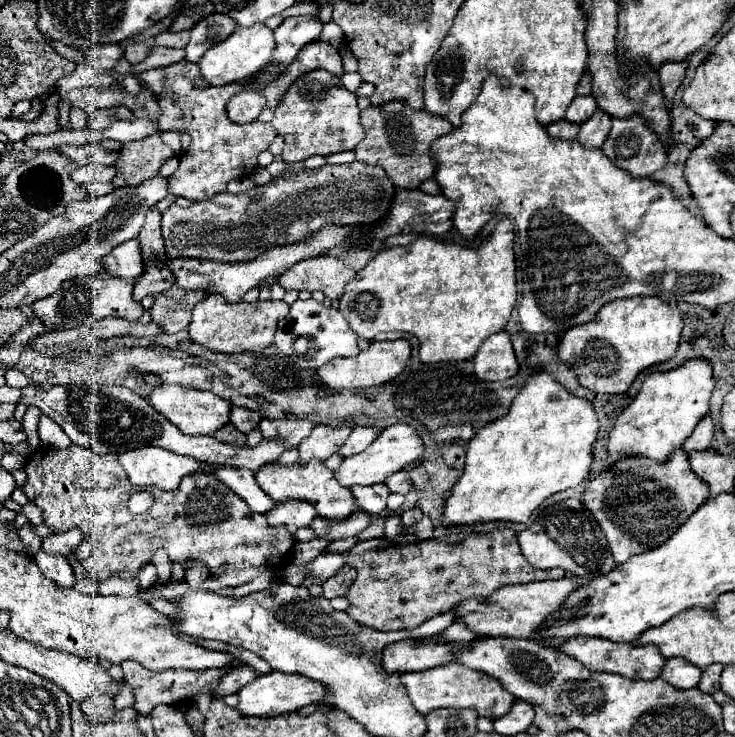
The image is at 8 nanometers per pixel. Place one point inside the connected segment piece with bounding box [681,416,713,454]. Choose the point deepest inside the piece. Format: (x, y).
(701, 438)

